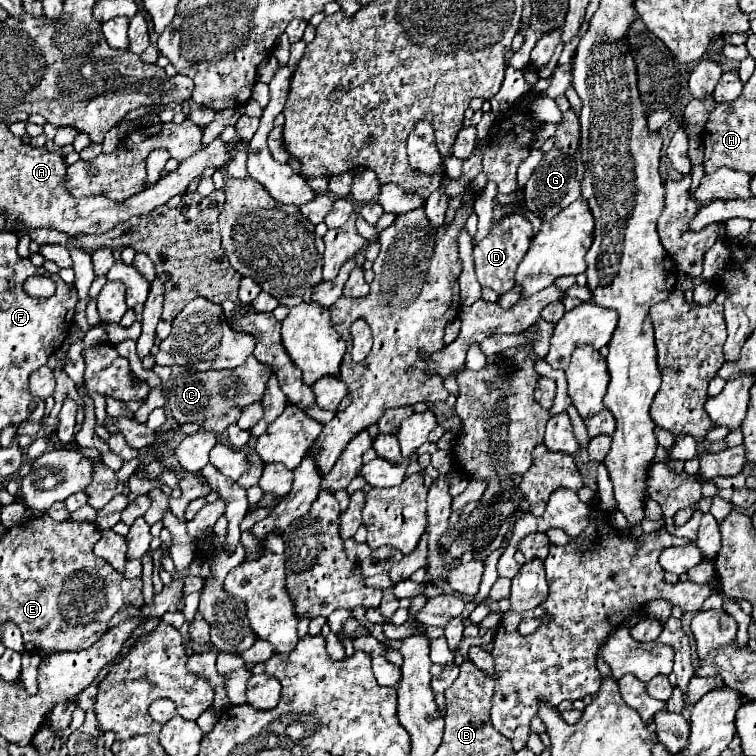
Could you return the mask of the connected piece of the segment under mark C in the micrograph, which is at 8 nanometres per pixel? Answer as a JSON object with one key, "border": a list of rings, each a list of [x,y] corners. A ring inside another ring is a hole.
{"border":[[[250,356],[242,366],[234,370],[210,370],[210,372],[198,372],[190,370],[186,366],[174,366],[172,378],[164,384],[164,394],[168,408],[172,412],[172,418],[178,426],[186,422],[194,422],[210,432],[224,432],[232,422],[236,422],[242,414],[242,410],[254,402],[260,402],[264,398],[266,384],[272,376],[270,366],[258,362],[254,356]]]}

